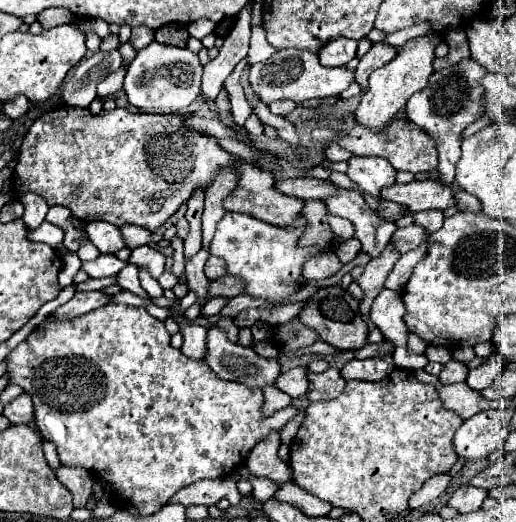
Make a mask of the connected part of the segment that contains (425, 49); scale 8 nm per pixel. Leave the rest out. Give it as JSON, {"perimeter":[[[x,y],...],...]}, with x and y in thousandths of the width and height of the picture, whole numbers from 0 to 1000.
{"perimeter":[[[826,63],[818,71],[802,71],[771,94],[771,105],[756,121],[721,136],[717,151],[713,151],[717,163],[713,163],[713,174],[705,178],[702,193],[698,193],[698,205],[690,213],[690,228],[717,247],[740,247],[744,239],[752,239],[764,228],[764,220],[787,201],[787,193],[806,174],[822,170],[822,163],[829,159],[829,148],[841,136],[837,132],[841,94],[849,90],[853,79],[857,79],[857,71],[845,63]]]}

